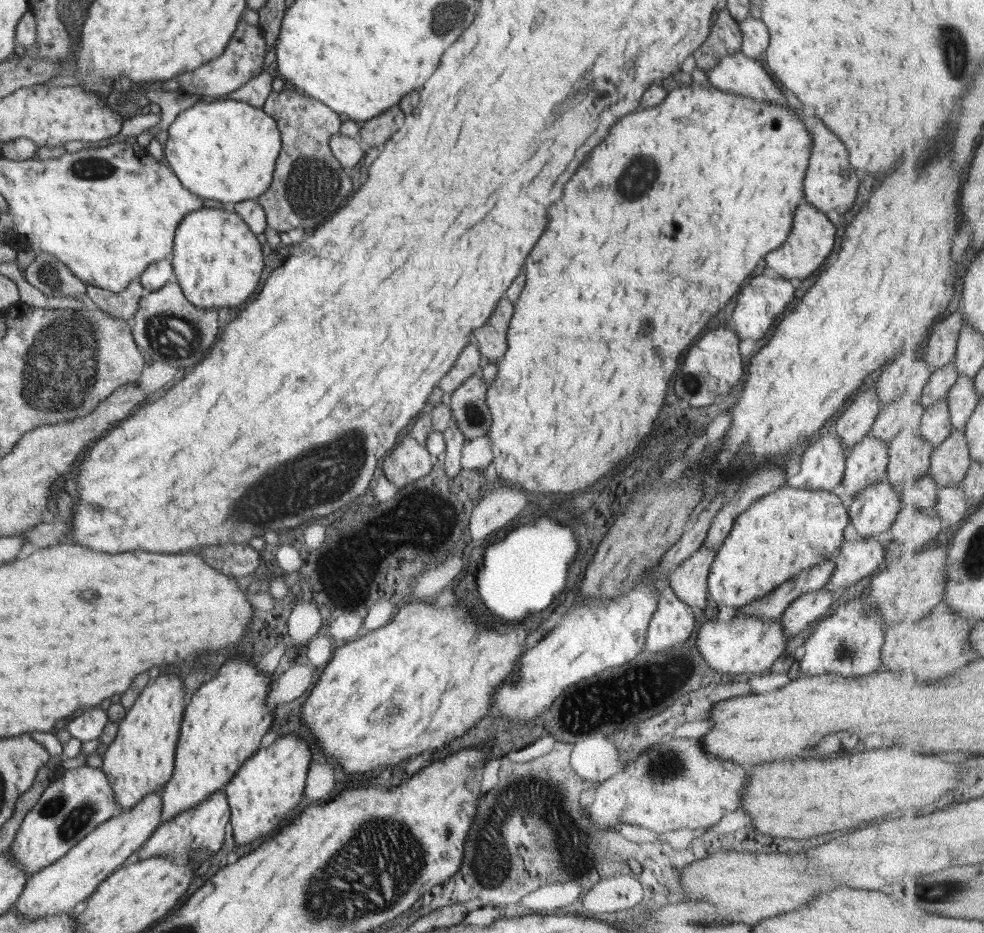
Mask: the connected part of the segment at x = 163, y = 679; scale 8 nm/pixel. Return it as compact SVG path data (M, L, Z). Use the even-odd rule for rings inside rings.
M164 674L150 682L144 692L138 695L136 702L127 709L126 717L118 725L116 738L108 745L103 756L102 770L114 791L117 802L117 812L134 808L147 794L161 792L173 775L175 754L182 718L188 700L185 698L185 688L180 676Z

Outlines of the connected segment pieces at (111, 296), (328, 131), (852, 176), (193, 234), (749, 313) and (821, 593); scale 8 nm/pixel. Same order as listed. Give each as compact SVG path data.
M135 278L122 292L107 291L92 284L86 284L87 302L97 306L114 318L128 320L138 310L142 297L140 278Z
M292 87L272 91L262 110L275 120L281 134L281 151L274 166L273 181L269 189L257 198L257 201L263 206L267 225L278 233L288 233L292 228L314 230L328 216L332 216L352 192L350 175L344 172L340 162L334 158L329 143L332 135L340 132L340 126L343 124L340 116L326 104L320 103L314 98L310 98L310 95Z
M801 115L801 118L803 118L803 124L812 138L808 171L805 174L806 180L804 180L804 196L812 206L816 206L818 210L822 208L822 212L836 210L838 214L844 214L852 208L854 200L858 196L856 194L858 176L848 162L848 152L846 152L844 144L822 122L818 122L817 118L808 119L804 118L803 115Z
M204 207L187 214L176 229L170 257L174 280L194 306L208 309L240 306L252 299L264 268L257 236L232 208Z
M756 276L752 278L740 292L738 296L738 304L732 312L732 320L736 326L738 336L744 340L745 338L752 338L752 340L760 340L766 336L766 332L770 330L770 326L774 324L774 320L778 316L784 315L791 306L794 300L795 288L790 283L789 279L780 278L766 278L766 276Z
M822 588L794 599L790 606L786 607L780 620L783 633L789 637L788 640L800 634L812 622L820 621L820 618L830 610L836 597L832 591Z

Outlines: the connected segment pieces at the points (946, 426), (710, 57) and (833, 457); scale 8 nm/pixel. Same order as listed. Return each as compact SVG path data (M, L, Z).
M947 398L947 400L941 400L927 409L918 433L939 446L944 441L948 441L956 429L957 426L954 424L952 409Z
M724 8L711 25L711 36L694 51L696 66L705 73L718 64L721 58L741 52L743 36L739 22Z
M835 432L820 438L801 450L800 471L787 478L785 485L792 488L832 491L843 481L846 454Z

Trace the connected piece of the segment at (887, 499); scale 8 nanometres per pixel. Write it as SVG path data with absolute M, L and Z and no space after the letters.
M885 478L867 486L853 497L849 520L858 537L887 539L888 530L902 509L900 493Z

